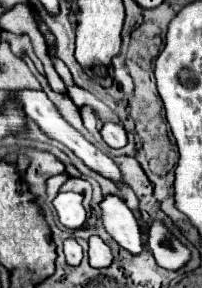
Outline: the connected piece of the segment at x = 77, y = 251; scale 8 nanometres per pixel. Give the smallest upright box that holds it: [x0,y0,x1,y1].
[64,238,82,266]

